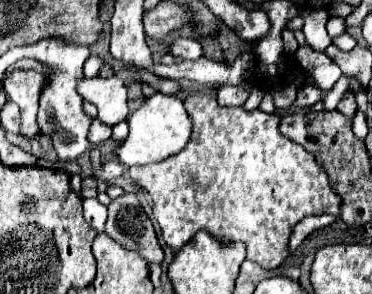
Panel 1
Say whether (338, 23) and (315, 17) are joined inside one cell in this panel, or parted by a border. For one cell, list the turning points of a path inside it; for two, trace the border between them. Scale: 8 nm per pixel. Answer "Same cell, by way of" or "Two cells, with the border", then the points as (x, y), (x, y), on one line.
Two cells, with the border (329, 16), (329, 20), (326, 24), (326, 30), (332, 39)

